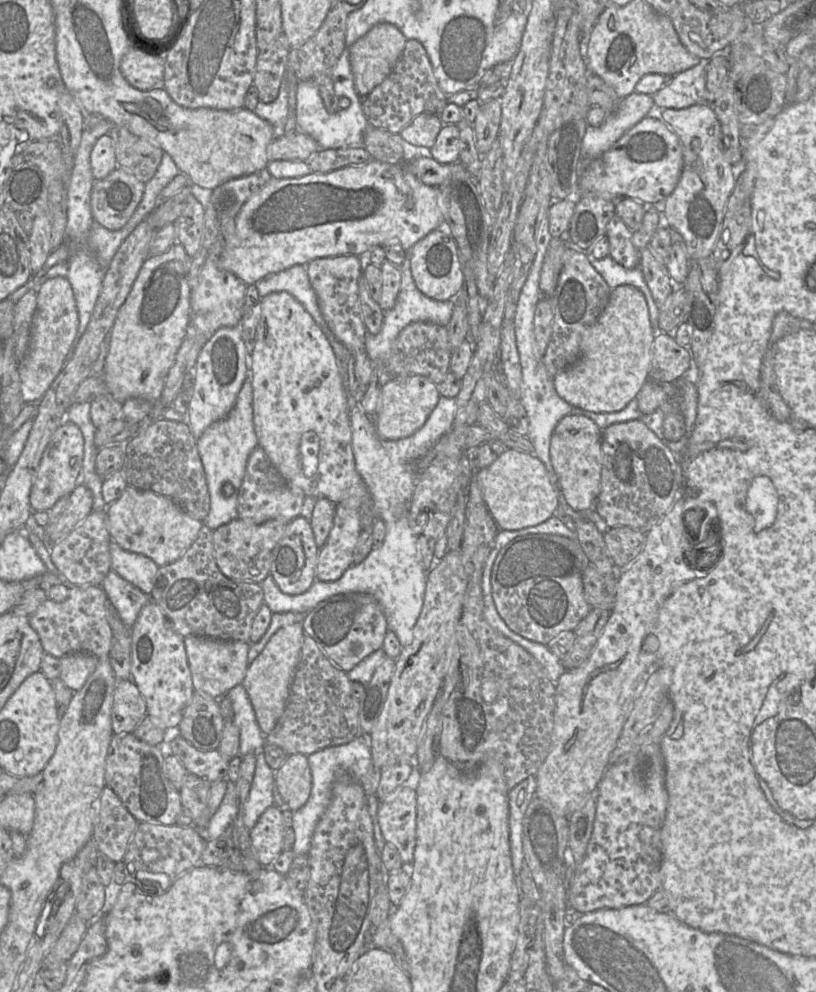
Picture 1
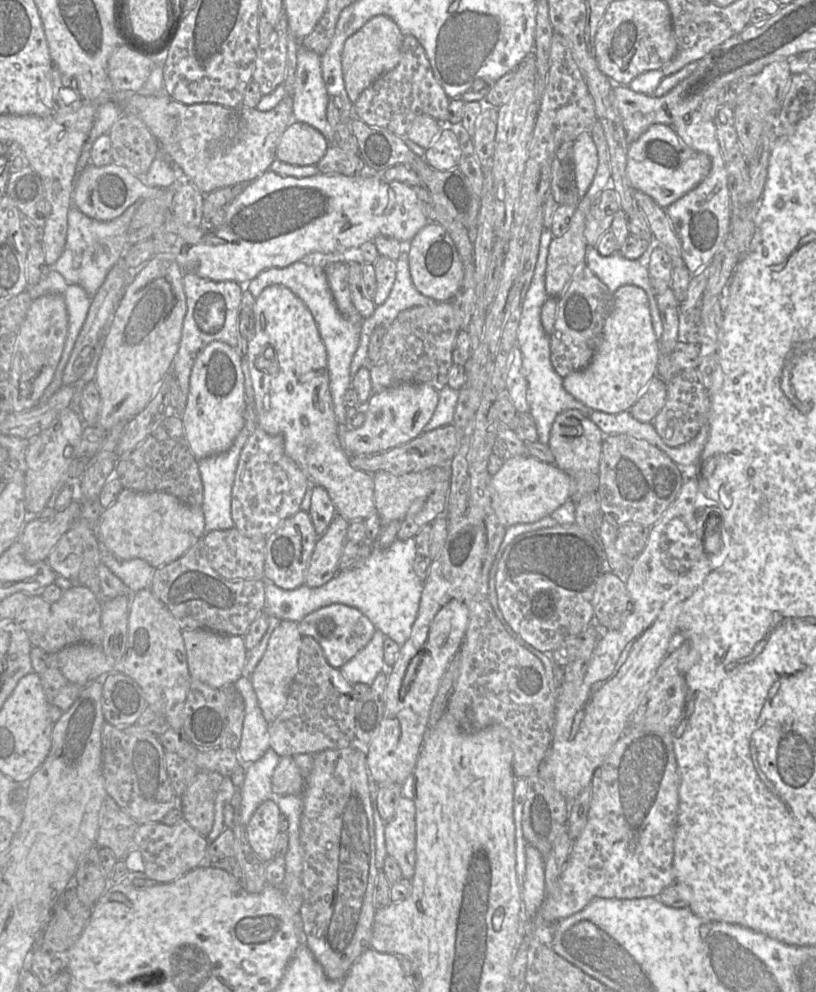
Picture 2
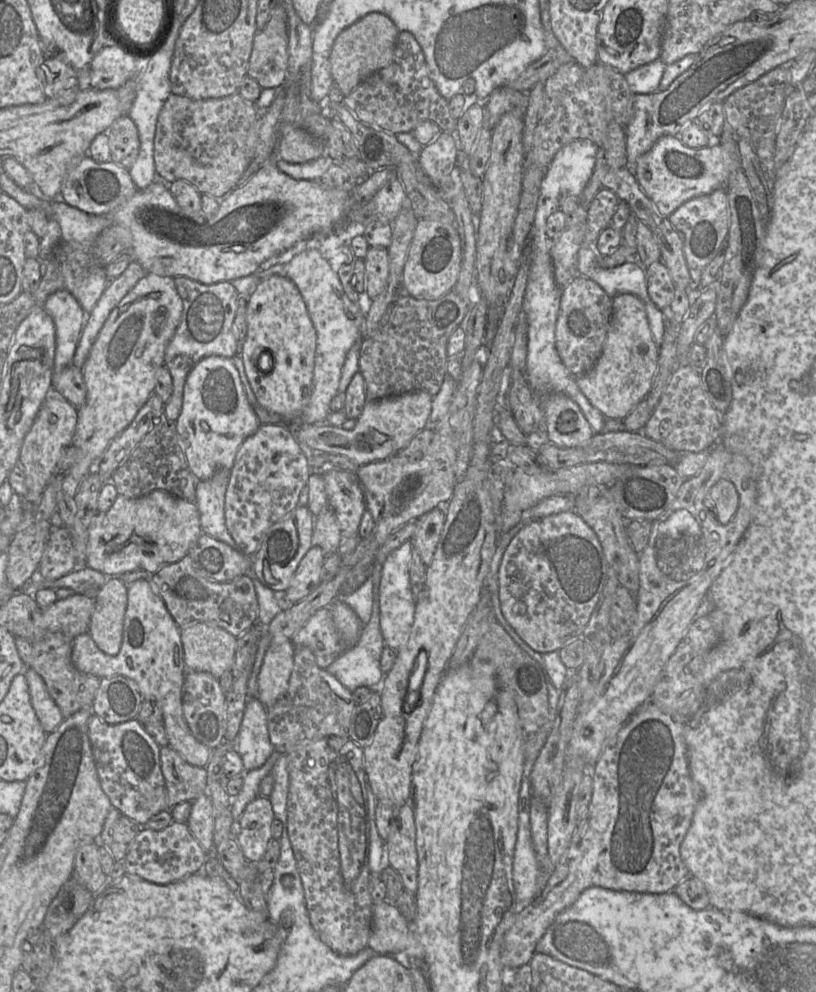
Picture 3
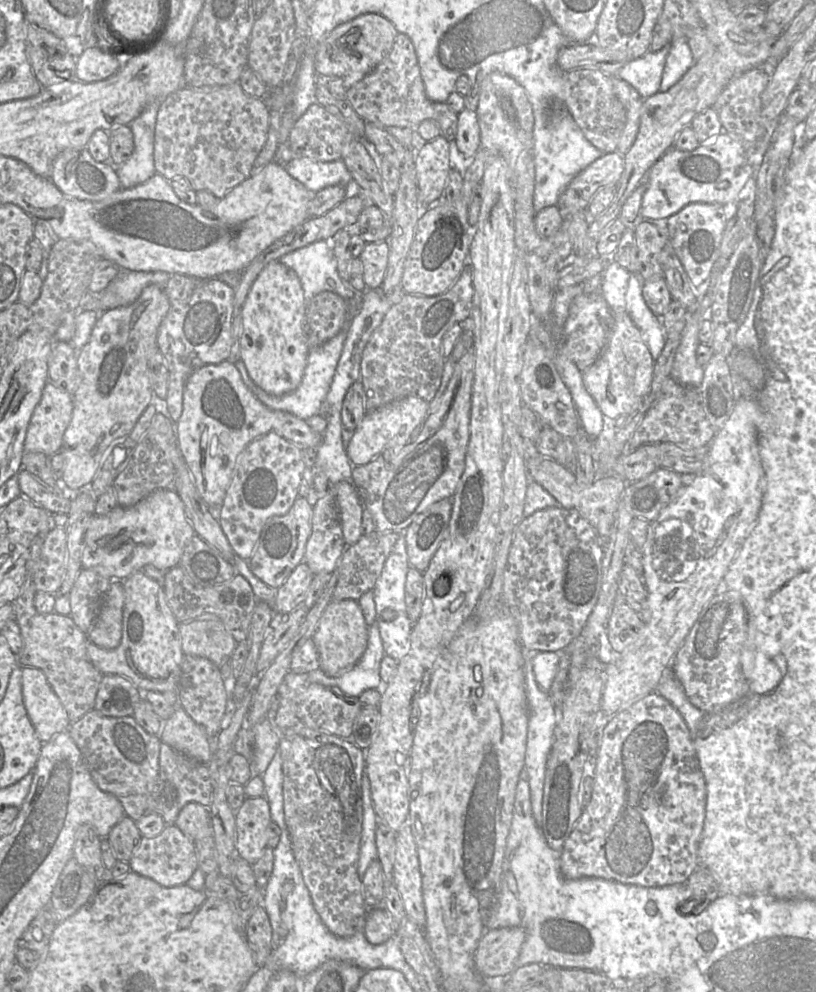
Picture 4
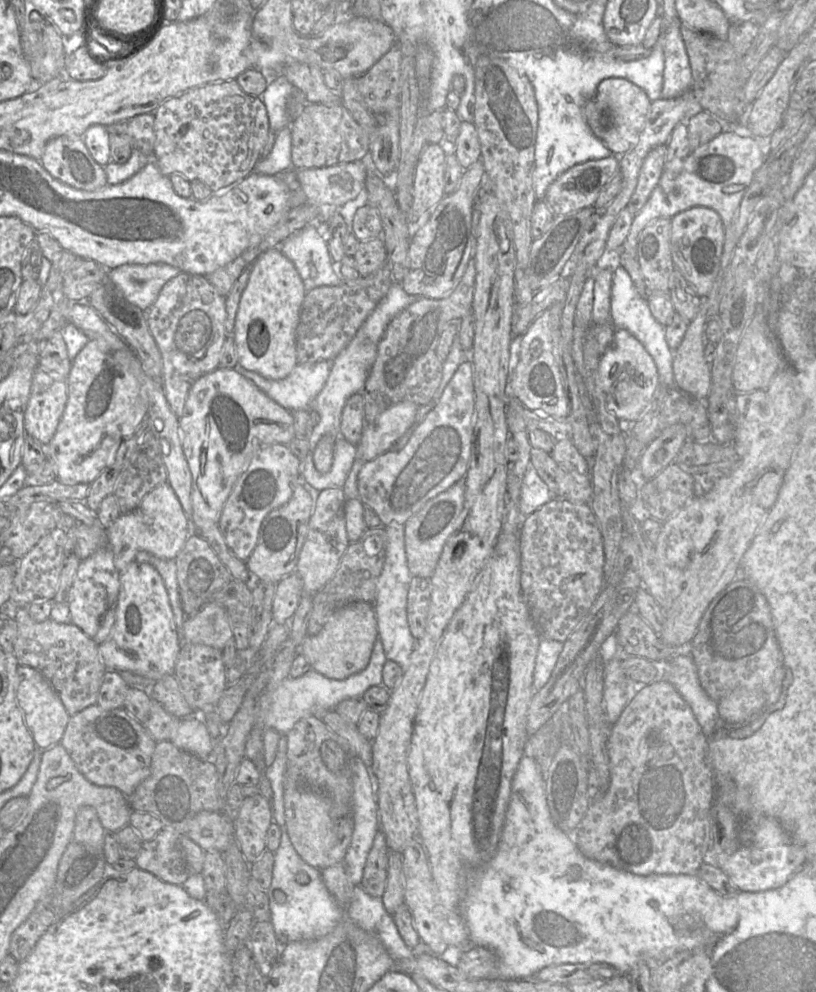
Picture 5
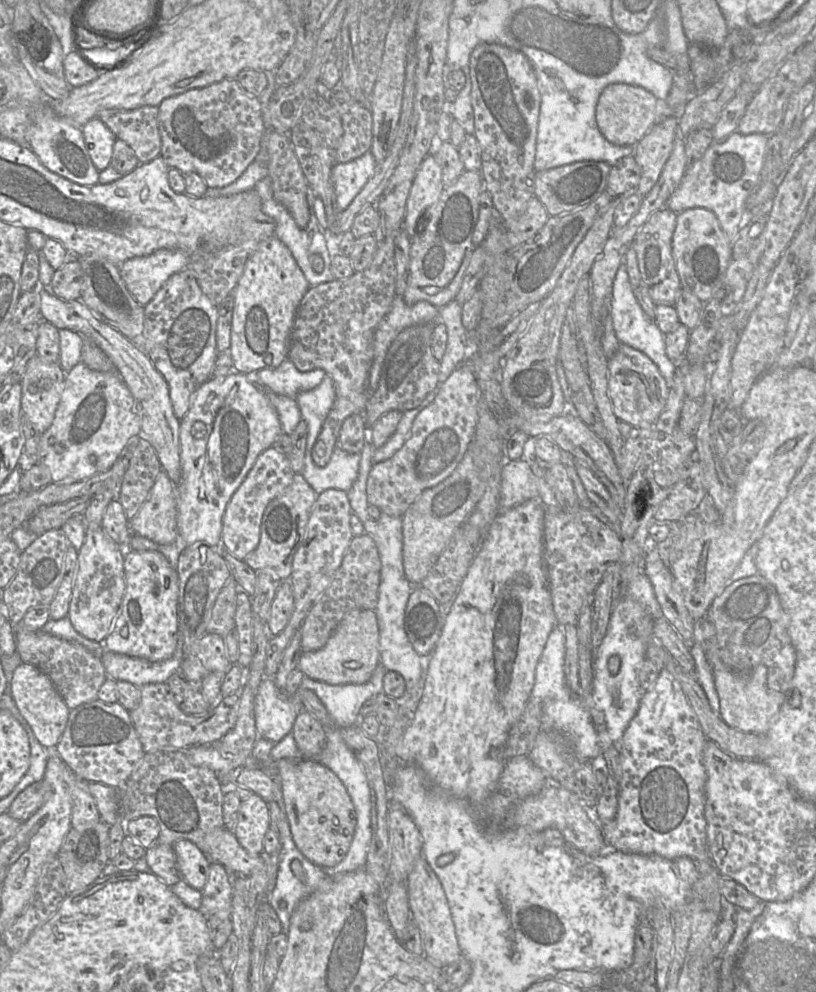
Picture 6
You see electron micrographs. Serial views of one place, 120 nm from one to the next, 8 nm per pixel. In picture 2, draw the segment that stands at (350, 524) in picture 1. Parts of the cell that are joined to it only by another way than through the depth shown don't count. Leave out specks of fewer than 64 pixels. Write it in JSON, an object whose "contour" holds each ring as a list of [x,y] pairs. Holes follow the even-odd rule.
{"contour":[[[336,514],[326,531],[318,537],[305,572],[304,585],[320,587],[338,573],[348,527],[349,522]]]}

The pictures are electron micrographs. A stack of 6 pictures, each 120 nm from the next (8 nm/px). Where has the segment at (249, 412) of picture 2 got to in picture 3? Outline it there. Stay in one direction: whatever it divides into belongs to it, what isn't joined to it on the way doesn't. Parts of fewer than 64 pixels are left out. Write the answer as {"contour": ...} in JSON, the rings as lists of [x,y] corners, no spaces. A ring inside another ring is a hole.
{"contour":[[[219,469],[208,480],[199,480],[196,485],[195,504],[200,515],[203,534],[237,548],[225,523],[225,494],[230,479],[228,469]]]}

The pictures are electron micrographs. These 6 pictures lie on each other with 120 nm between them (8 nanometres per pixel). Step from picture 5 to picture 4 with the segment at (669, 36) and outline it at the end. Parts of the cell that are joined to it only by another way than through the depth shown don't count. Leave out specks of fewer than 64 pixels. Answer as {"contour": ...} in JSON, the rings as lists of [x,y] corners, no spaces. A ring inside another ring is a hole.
{"contour":[[[674,38],[666,58],[659,91],[666,92],[669,90],[686,74],[694,63],[695,60],[687,43],[687,38]]]}

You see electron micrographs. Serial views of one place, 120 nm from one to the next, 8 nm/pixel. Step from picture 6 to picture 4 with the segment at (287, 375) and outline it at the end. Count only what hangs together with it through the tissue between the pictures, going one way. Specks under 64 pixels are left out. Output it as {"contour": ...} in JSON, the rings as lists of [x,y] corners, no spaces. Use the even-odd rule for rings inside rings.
{"contour":[[[347,325],[336,336],[321,344],[320,346],[311,349],[308,356],[307,365],[305,367],[304,374],[299,386],[295,390],[281,396],[268,394],[259,386],[257,386],[250,378],[245,364],[241,359],[239,359],[234,364],[239,370],[246,386],[264,405],[274,410],[291,413],[302,420],[306,420],[313,415],[318,415],[321,405],[326,399],[346,337]]]}

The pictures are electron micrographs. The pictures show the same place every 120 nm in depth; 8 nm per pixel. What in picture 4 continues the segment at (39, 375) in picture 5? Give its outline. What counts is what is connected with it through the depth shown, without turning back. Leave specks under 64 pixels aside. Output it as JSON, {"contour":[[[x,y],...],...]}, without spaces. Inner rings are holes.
{"contour":[[[48,381],[33,411],[24,451],[39,452],[48,457],[59,452],[72,413],[73,396]]]}

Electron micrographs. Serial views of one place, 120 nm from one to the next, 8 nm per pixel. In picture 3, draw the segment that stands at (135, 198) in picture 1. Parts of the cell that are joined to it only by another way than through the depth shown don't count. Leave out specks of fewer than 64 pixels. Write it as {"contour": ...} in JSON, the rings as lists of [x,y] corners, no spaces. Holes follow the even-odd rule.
{"contour":[[[88,154],[81,158],[65,177],[60,200],[86,214],[94,216],[110,216],[119,206],[124,204],[137,192],[128,170],[110,160],[96,163]]]}

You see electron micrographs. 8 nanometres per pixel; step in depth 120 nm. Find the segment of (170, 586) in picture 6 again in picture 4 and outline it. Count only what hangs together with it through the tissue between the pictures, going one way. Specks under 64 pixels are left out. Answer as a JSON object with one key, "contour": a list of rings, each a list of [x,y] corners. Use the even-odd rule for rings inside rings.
{"contour":[[[141,570],[121,580],[124,589],[124,607],[122,621],[122,638],[118,647],[107,650],[95,645],[89,640],[87,655],[103,675],[118,674],[129,679],[140,691],[177,692],[181,674],[183,651],[179,623],[169,608],[163,587]]]}

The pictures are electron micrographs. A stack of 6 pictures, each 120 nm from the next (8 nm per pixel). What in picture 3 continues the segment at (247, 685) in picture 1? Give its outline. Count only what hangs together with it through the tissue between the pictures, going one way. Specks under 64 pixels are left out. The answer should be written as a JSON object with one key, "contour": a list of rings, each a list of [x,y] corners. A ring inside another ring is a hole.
{"contour":[[[291,640],[270,644],[258,675],[258,699],[271,707],[288,688],[294,665],[295,646]]]}

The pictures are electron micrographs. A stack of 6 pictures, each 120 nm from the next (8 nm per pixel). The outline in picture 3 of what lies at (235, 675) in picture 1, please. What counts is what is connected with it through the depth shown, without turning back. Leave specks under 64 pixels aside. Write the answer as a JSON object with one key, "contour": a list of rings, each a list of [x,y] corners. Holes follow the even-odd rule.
{"contour":[[[194,623],[180,628],[180,638],[187,670],[208,672],[219,678],[225,671],[231,670],[234,663],[237,637],[212,623]]]}

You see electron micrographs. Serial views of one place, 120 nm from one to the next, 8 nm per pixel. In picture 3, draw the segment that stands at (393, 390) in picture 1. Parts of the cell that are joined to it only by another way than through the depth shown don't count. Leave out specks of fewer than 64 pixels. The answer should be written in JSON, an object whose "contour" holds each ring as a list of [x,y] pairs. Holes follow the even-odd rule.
{"contour":[[[424,391],[367,401],[355,428],[352,430],[345,430],[341,426],[331,426],[329,424],[290,423],[288,427],[293,431],[300,445],[344,455],[360,466],[384,460],[405,448],[412,438],[427,426],[432,401],[433,396]]]}

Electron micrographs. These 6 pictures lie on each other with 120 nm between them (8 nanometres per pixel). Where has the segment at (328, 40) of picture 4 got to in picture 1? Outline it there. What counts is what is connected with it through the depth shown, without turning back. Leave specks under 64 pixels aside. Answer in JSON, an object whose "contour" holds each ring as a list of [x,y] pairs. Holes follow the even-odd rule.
{"contour":[[[378,23],[363,37],[358,39],[349,49],[349,59],[357,94],[363,98],[381,84],[393,70],[400,58],[407,38],[393,24]]]}

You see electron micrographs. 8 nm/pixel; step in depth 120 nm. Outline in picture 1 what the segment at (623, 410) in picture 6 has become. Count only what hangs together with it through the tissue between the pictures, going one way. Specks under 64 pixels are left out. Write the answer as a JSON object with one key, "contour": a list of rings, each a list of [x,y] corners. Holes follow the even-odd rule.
{"contour":[[[631,285],[613,289],[599,318],[583,333],[578,361],[554,377],[557,394],[571,406],[594,413],[624,409],[650,379],[655,335],[643,293]]]}

